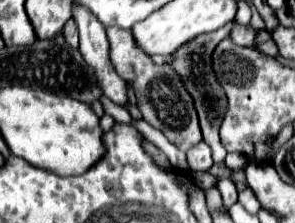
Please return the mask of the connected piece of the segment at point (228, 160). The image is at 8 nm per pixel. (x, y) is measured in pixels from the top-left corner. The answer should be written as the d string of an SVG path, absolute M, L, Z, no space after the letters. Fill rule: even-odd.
M229 153L225 157L225 165L231 169L231 171L243 171L247 167L247 159L239 153Z

